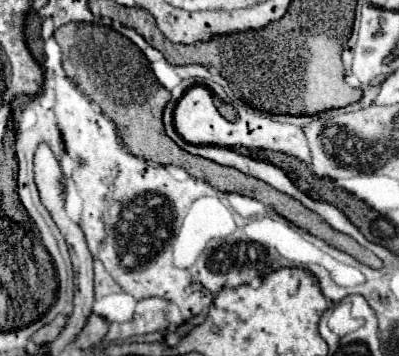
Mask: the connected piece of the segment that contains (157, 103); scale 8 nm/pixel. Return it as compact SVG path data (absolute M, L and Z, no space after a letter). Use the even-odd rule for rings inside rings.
M71 22L71 24L57 28L55 34L53 34L53 40L61 46L65 74L69 78L77 78L75 84L79 86L79 90L87 98L97 102L101 106L101 112L115 122L117 132L121 134L121 144L133 156L153 160L157 164L179 166L179 168L187 170L193 178L205 180L207 184L211 184L213 188L217 188L221 192L237 192L237 194L243 194L243 196L251 196L251 198L263 202L265 206L269 206L271 210L275 210L277 214L281 214L283 218L287 218L289 222L297 224L299 228L309 230L309 234L313 234L313 236L325 240L327 244L351 254L361 264L367 264L369 268L381 268L383 266L383 262L371 250L363 248L351 236L333 230L319 214L311 212L307 206L303 206L293 196L287 196L279 190L273 190L269 184L265 184L257 178L249 178L247 174L241 174L235 168L221 166L221 164L215 164L207 158L193 156L193 154L181 150L165 134L165 128L163 128L163 122L161 122L163 108L171 100L171 94L163 84L157 82L155 74L149 74L151 68L149 68L145 54L141 54L141 50L137 46L133 46L133 42L129 42L129 38L121 36L119 32L115 32L107 26L89 24L89 22Z

